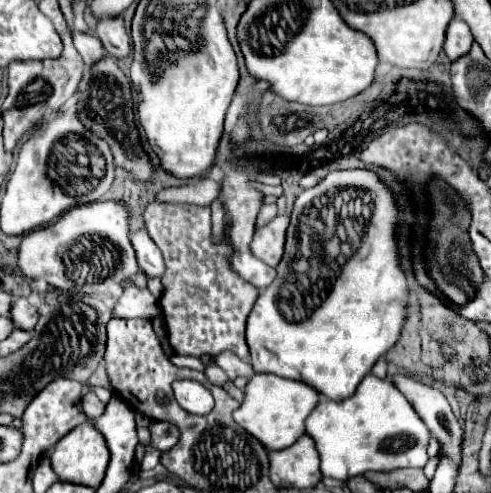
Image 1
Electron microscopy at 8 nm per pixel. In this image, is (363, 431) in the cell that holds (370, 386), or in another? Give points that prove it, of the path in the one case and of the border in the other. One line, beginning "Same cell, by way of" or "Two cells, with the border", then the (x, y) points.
Same cell, by way of (364, 430)

